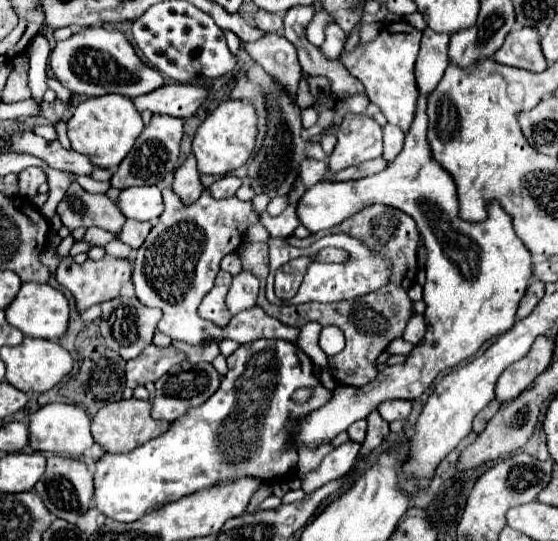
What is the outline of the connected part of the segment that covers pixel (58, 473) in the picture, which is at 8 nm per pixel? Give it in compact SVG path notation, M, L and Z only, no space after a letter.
M49 455L47 457L47 471L43 473L43 479L35 483L35 491L45 503L45 507L55 515L61 517L69 523L75 523L79 515L91 509L93 505L93 475L87 469L83 461L77 461L73 457L63 457L63 455Z

